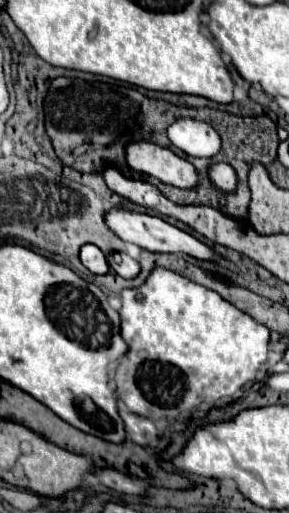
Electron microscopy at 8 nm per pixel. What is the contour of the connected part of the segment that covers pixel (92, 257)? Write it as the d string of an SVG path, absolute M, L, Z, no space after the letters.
M90 243L80 249L80 261L84 263L84 267L88 267L96 275L108 273L108 263L106 263L104 253L98 247L90 245Z

